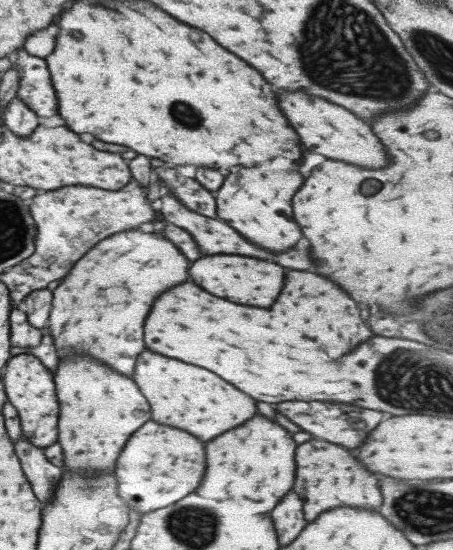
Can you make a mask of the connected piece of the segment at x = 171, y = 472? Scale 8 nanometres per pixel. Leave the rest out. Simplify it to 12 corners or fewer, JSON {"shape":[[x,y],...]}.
{"shape":[[146,421],[113,472],[128,511],[181,500],[204,475],[204,447]]}

